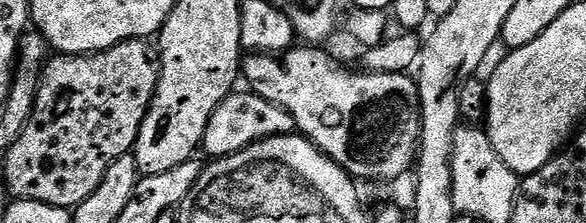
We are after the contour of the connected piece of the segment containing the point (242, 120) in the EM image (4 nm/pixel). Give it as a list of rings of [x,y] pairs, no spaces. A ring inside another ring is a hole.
[[[234,90],[227,98],[223,98],[223,102],[219,102],[219,106],[215,106],[215,114],[211,114],[211,122],[207,122],[207,130],[201,142],[203,152],[209,158],[220,158],[235,154],[260,140],[272,136],[291,136],[296,132],[297,123],[287,109],[275,102],[267,102],[267,98],[259,98],[259,94],[254,92]]]

